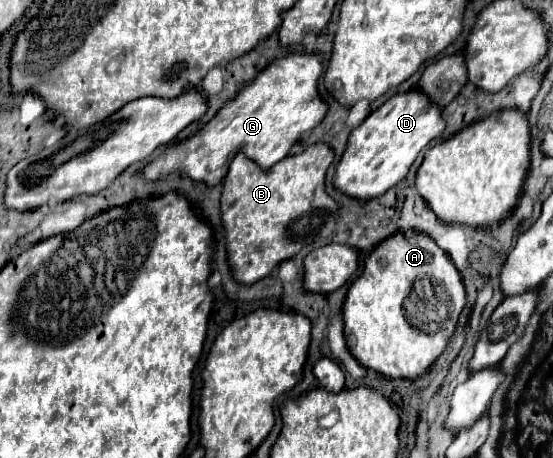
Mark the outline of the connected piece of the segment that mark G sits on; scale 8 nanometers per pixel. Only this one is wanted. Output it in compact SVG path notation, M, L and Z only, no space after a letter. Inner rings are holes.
M290 53L270 61L252 81L244 83L236 97L228 99L224 107L194 135L176 141L154 161L140 171L142 179L156 181L170 173L180 173L192 181L216 187L228 171L234 155L242 151L262 169L270 169L284 159L300 137L312 131L326 117L326 103L320 101L316 81L322 75L322 57L314 53Z

